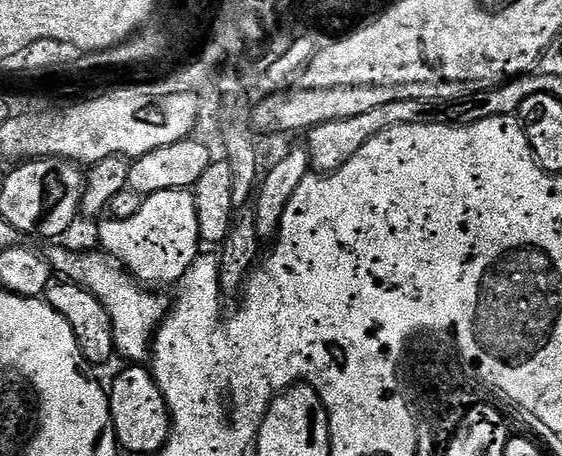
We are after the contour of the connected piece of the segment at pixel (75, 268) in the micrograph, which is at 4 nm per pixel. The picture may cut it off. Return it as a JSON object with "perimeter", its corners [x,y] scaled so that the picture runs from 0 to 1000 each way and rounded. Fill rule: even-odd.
{"perimeter":[[[96,544],[85,553],[91,590],[105,607],[155,632],[192,684],[192,697],[203,726],[203,770],[224,794],[253,794],[269,779],[274,730],[283,711],[295,700],[299,658],[279,649],[279,638],[254,627],[224,594],[201,577],[194,561],[180,550],[130,553],[125,544]]]}

